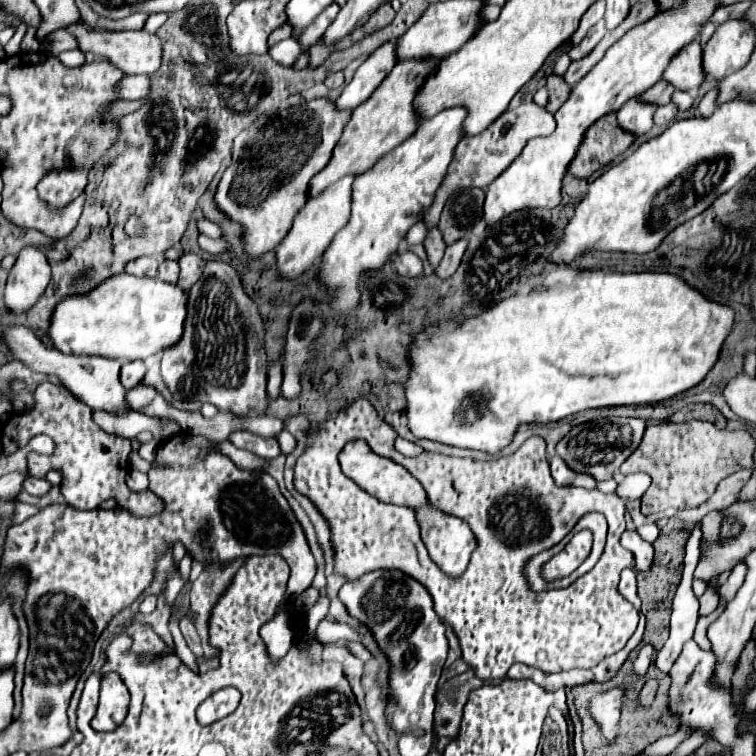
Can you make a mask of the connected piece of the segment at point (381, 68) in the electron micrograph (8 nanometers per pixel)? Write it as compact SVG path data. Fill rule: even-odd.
M396 41L384 43L378 47L356 71L354 79L344 87L342 95L334 101L338 111L352 111L360 103L364 103L374 89L382 83L382 79L396 65Z

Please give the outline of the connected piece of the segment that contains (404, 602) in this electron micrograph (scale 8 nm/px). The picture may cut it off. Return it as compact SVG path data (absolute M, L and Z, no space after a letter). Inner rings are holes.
M380 569L366 573L356 581L346 581L338 591L338 599L354 619L362 621L372 631L374 641L388 659L390 693L384 709L388 727L396 733L418 729L430 731L436 707L436 683L446 661L448 639L446 627L436 615L426 587L400 571Z

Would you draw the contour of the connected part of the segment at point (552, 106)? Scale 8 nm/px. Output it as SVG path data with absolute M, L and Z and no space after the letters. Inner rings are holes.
M550 73L546 77L546 89L548 89L548 95L550 95L546 109L550 109L550 111L558 111L558 107L566 99L566 95L570 95L570 91L572 91L572 87L564 81L564 77L554 75L554 73Z

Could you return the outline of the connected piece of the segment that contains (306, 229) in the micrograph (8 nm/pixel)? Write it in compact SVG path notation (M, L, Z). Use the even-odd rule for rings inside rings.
M344 177L336 185L330 185L318 197L308 199L304 209L300 209L300 213L294 219L292 229L282 239L282 243L276 247L276 267L278 267L280 279L292 281L304 275L304 271L308 271L322 257L326 245L332 241L338 229L346 225L350 217L350 193L352 193L350 185L352 185L352 177Z

